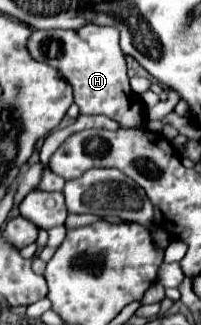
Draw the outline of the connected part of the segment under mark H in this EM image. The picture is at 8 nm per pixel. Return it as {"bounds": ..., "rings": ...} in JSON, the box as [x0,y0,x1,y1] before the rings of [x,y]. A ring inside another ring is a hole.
{"bounds":[29,24,143,128],"rings":[[[85,24],[77,30],[35,30],[29,38],[29,52],[39,62],[57,68],[71,82],[81,114],[103,114],[123,128],[133,128],[143,122],[143,104],[129,88],[125,56],[119,48],[119,32],[113,26]]]}

